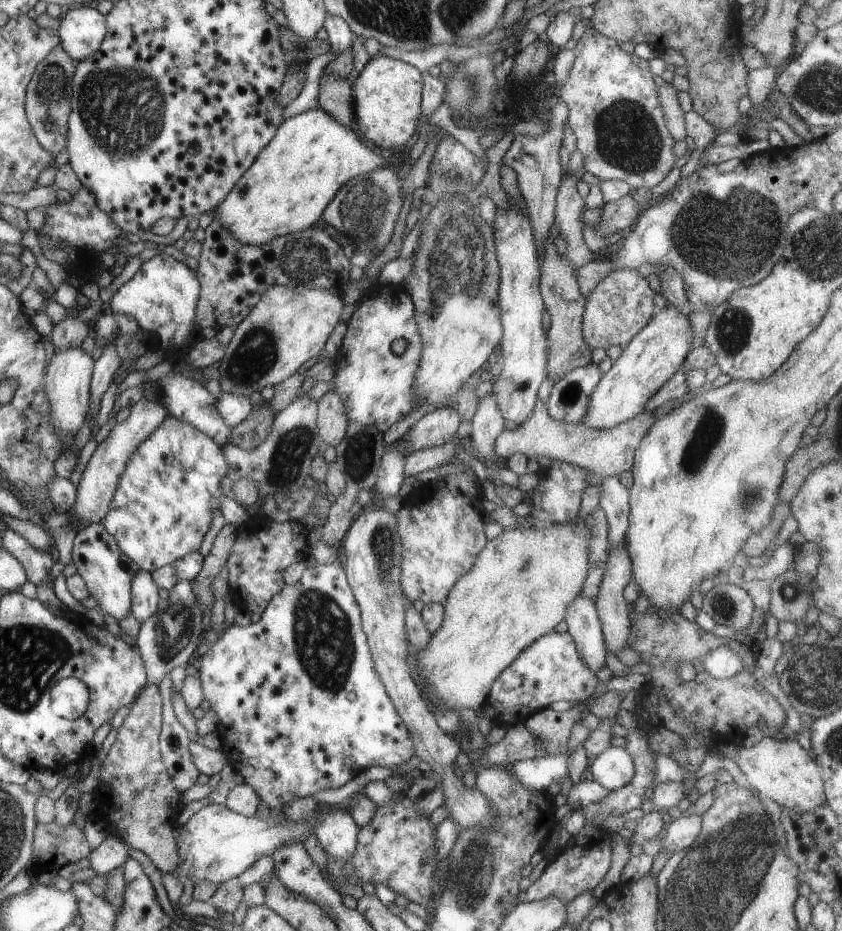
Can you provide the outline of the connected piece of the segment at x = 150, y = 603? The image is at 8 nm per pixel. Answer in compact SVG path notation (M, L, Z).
M138 568L130 582L130 612L140 623L156 611L157 589L150 572Z

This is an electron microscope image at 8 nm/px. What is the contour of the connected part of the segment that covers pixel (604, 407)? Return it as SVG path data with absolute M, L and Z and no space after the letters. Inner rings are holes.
M667 304L655 310L649 322L624 346L611 368L601 375L591 391L584 417L579 423L590 429L608 429L643 412L649 398L681 368L691 349L693 335L687 317L676 308Z

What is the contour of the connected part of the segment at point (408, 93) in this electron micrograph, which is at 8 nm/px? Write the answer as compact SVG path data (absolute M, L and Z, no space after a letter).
M379 54L365 63L351 83L354 129L359 130L361 136L377 148L399 153L415 132L416 122L421 116L420 71L403 61Z

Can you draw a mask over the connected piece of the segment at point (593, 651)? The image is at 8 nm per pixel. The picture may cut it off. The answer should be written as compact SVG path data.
M580 592L568 604L563 620L581 662L595 675L599 668L605 666L607 650L593 601Z

